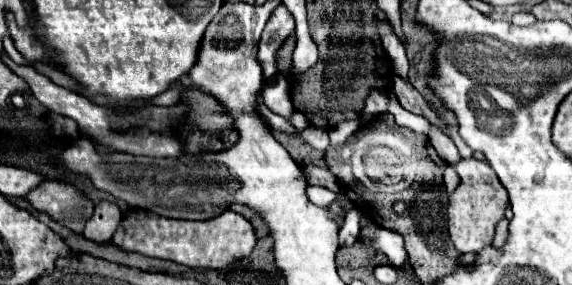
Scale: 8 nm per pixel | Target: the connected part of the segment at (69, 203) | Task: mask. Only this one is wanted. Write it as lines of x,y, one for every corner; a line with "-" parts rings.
42,181
42,185
34,187
24,199
34,211
46,213
72,233
80,233
94,211
92,201
88,201
74,185
62,181

